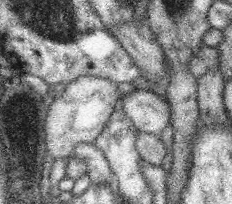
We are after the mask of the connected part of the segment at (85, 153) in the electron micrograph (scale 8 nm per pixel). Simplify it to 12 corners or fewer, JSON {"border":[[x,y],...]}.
{"border":[[96,143],[78,146],[94,184],[117,184],[108,155]]}

